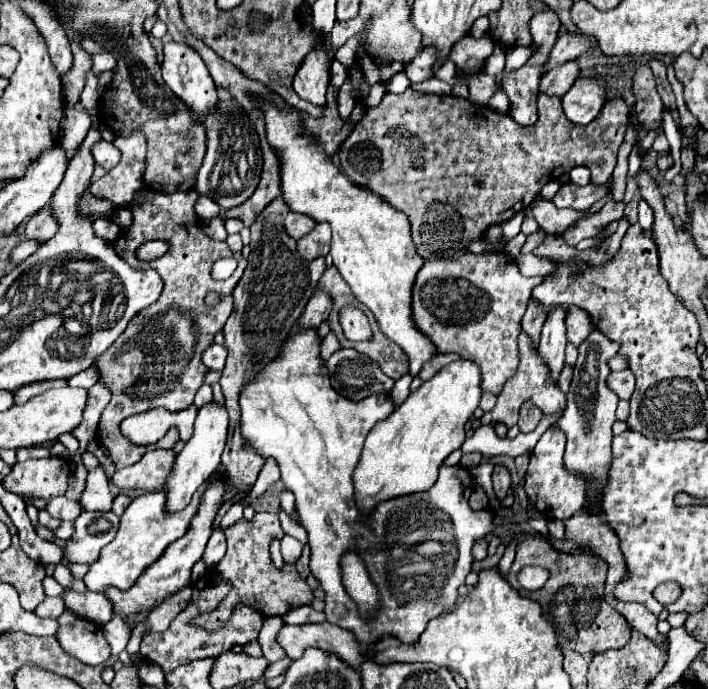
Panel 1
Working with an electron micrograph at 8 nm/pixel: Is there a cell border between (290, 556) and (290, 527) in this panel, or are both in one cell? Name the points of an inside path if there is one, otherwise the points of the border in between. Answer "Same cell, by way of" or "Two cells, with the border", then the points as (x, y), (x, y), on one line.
Two cells, with the border (286, 535), (293, 536), (293, 538), (297, 538), (297, 540), (299, 540), (299, 542), (301, 542), (301, 544), (303, 544), (304, 547)

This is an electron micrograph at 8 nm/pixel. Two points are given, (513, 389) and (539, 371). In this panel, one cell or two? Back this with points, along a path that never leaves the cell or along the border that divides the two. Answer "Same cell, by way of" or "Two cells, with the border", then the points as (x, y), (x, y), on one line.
Same cell, by way of (524, 390)

